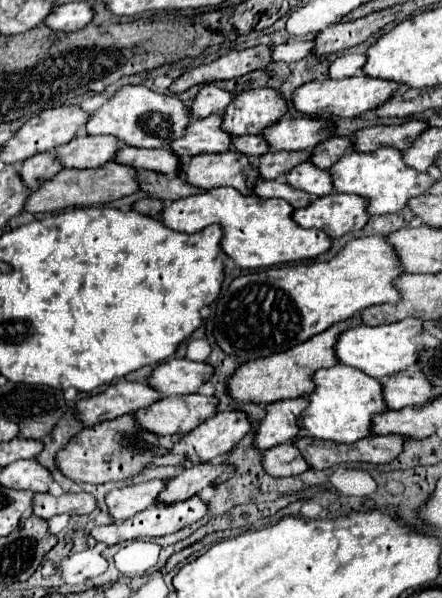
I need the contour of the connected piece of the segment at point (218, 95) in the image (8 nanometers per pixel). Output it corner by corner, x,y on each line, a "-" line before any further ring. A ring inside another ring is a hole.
206,84
196,100
192,102
190,110
192,110
192,116
194,118
206,118
210,114
222,114
224,112
224,106
228,106
228,102
232,102
234,94
232,92
226,92
222,88
216,88
214,84

